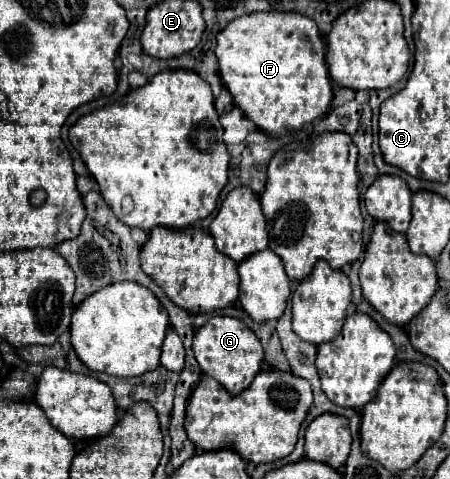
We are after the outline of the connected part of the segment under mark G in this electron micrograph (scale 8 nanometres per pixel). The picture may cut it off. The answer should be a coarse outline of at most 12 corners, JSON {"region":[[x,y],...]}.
{"region":[[210,317],[194,335],[206,375],[230,395],[260,371],[262,345],[240,319]]}

